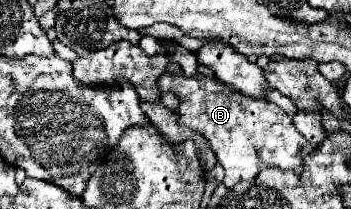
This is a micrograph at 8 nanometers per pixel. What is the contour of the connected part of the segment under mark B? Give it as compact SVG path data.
M199 63L195 77L163 75L159 79L161 91L177 93L181 99L177 115L179 123L201 133L211 145L217 161L225 169L225 187L231 189L239 181L253 181L259 173L261 163L275 165L279 169L301 171L301 155L309 155L313 147L295 129L291 117L267 99L255 99L235 91L233 87L221 83L215 73Z

